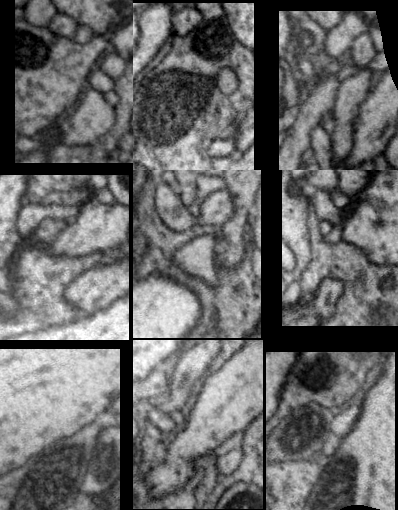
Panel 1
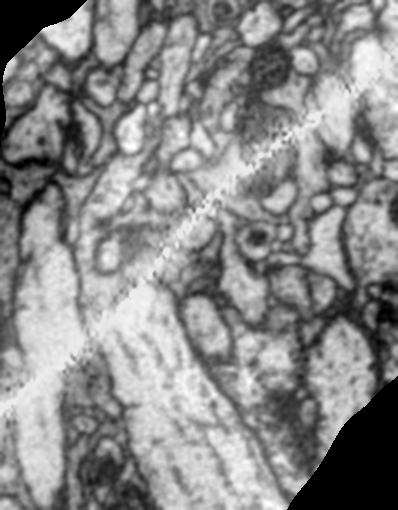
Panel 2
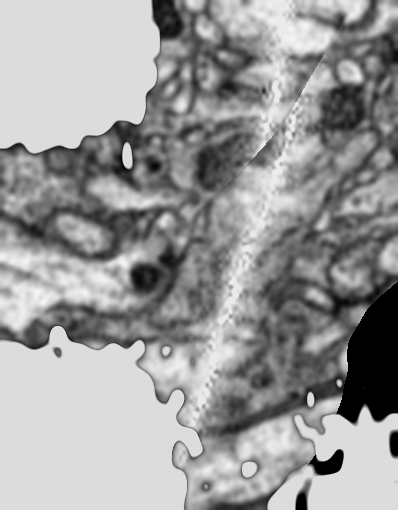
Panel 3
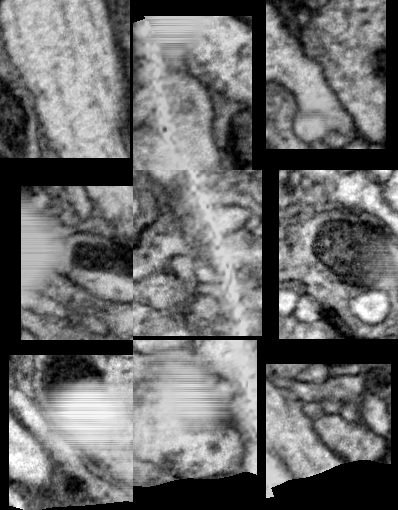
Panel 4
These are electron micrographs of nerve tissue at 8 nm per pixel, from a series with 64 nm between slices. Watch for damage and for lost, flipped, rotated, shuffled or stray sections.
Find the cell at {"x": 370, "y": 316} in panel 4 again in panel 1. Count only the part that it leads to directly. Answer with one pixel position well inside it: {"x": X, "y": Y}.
{"x": 227, "y": 81}

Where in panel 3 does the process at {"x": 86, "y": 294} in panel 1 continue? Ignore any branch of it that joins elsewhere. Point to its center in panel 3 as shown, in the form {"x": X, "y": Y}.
{"x": 88, "y": 236}

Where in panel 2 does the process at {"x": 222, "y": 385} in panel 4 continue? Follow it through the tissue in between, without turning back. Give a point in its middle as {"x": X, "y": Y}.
{"x": 129, "y": 134}

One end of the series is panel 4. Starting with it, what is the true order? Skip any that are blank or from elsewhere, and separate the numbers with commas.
4, 1, 2, 3

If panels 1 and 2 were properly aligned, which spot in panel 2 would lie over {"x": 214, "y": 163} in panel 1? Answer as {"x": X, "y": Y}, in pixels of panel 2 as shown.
{"x": 199, "y": 162}

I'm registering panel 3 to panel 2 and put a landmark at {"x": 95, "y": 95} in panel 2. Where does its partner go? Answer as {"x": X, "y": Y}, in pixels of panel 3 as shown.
{"x": 340, "y": 282}

